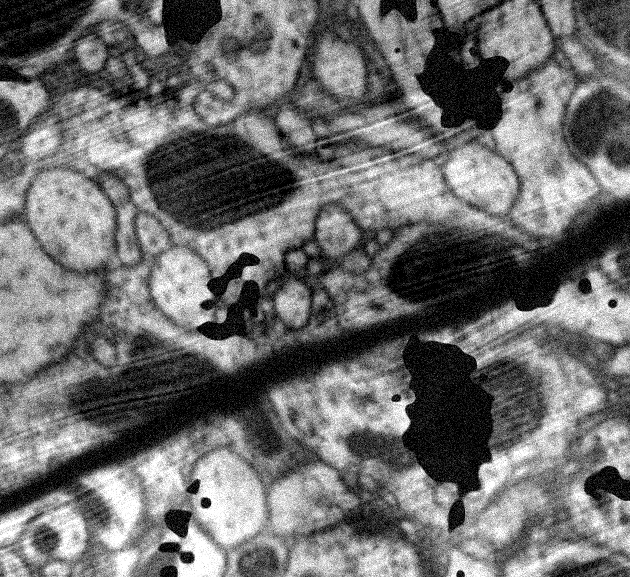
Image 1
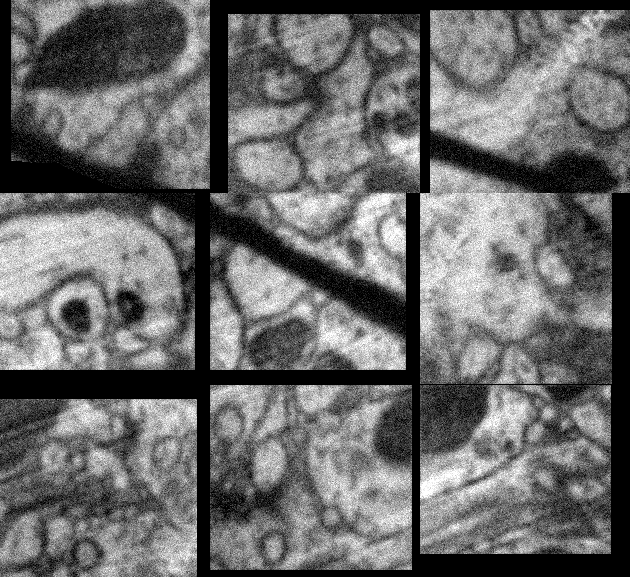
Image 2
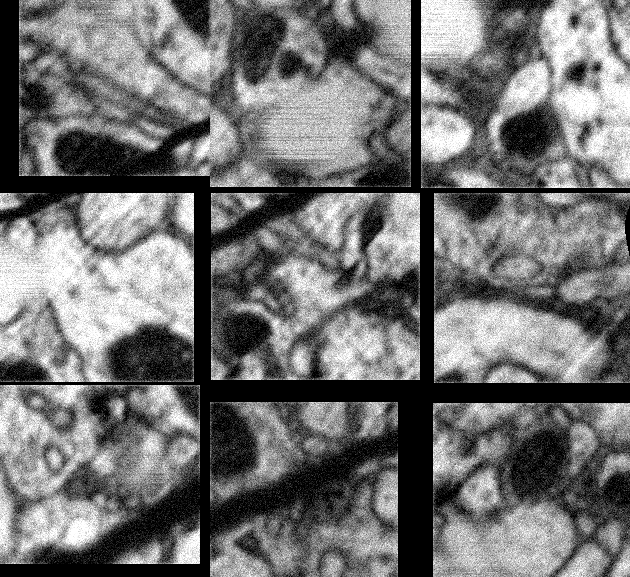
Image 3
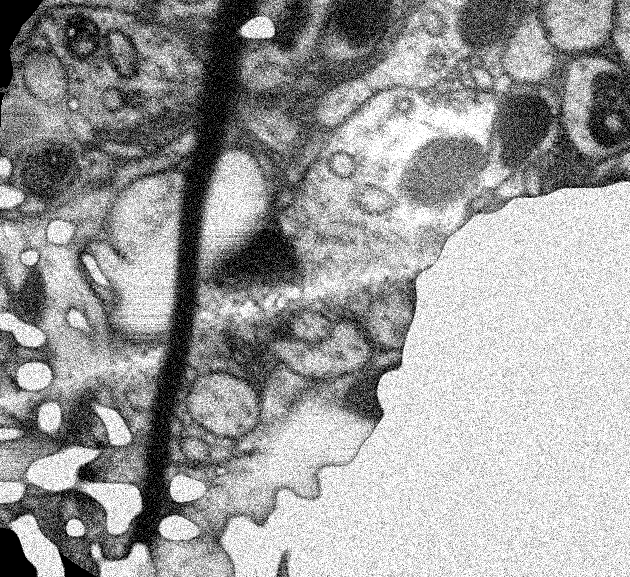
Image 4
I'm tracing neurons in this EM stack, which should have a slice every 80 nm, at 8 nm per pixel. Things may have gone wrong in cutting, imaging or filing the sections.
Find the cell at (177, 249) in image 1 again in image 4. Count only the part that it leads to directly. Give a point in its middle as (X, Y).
(225, 404)

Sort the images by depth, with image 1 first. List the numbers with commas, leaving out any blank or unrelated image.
1, 2, 3, 4

